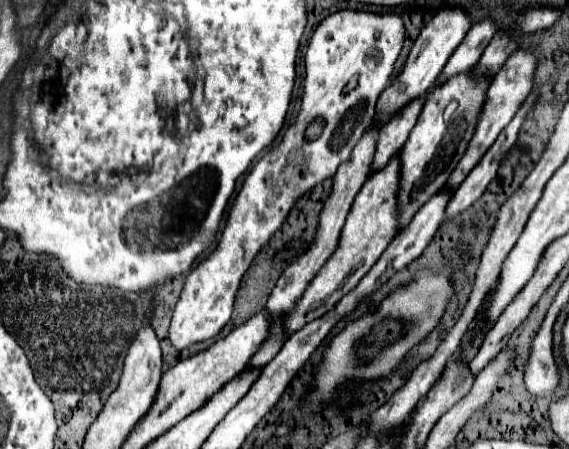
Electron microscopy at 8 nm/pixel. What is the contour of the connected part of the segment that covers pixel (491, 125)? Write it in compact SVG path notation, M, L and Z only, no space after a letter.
M515 51L507 63L503 65L503 71L499 71L495 75L495 79L489 83L487 95L485 95L485 103L481 107L479 113L479 123L475 127L475 135L471 137L471 143L467 145L467 151L463 155L463 159L457 163L455 171L451 173L449 181L445 183L447 191L455 191L459 187L459 183L465 179L465 175L481 161L481 157L487 153L487 149L495 143L495 139L499 137L499 133L511 123L511 119L515 117L515 113L519 111L521 103L527 99L527 95L531 93L531 85L533 85L533 69L537 63L537 53L527 53L527 51Z

